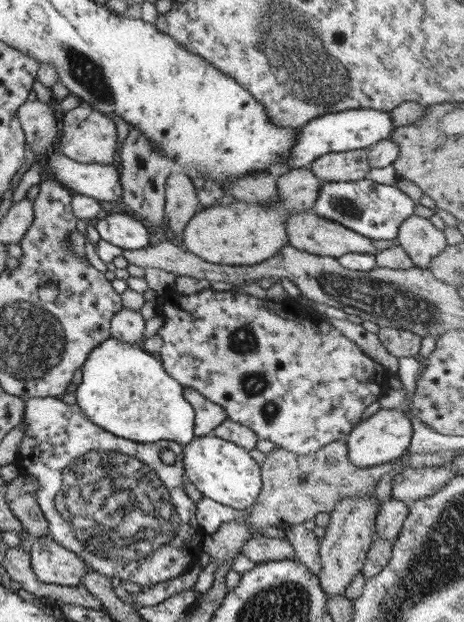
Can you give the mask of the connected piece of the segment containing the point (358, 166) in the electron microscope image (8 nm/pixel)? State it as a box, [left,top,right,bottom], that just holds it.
[311,149,371,182]

